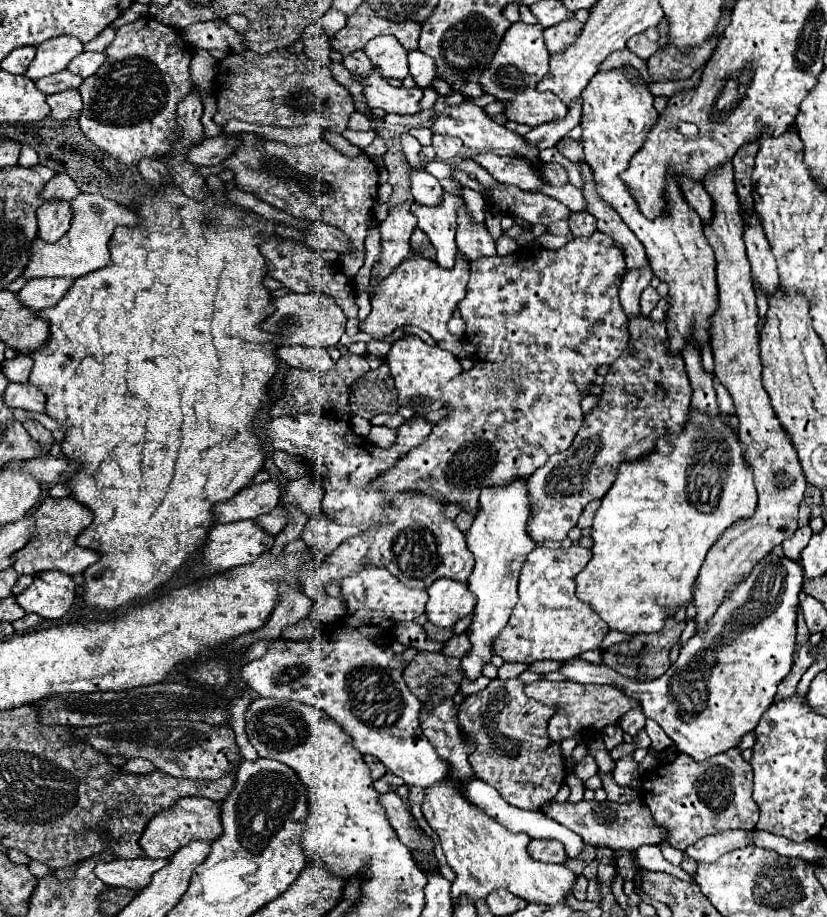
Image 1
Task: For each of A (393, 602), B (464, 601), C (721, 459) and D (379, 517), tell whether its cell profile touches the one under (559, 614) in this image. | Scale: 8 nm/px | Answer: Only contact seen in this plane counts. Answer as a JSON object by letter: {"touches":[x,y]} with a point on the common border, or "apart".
{"A":"apart","B":"apart","C":{"touches":[585,602]},"D":"apart"}

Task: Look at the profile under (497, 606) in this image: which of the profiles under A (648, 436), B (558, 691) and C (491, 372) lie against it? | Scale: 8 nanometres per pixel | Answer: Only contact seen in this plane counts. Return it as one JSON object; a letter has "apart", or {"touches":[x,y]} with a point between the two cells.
{"A":{"touches":[529,514]},"B":"apart","C":{"touches":[494,486]}}

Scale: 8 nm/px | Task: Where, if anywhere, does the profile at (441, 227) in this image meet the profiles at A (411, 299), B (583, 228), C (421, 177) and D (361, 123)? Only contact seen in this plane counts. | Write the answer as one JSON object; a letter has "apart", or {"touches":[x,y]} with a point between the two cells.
{"A":{"touches":[447,267]},"B":"apart","C":{"touches":[427,204]},"D":"apart"}

